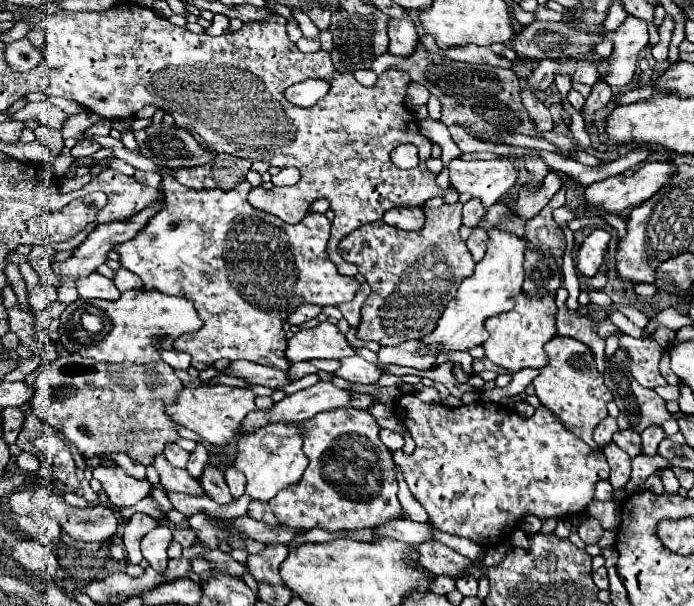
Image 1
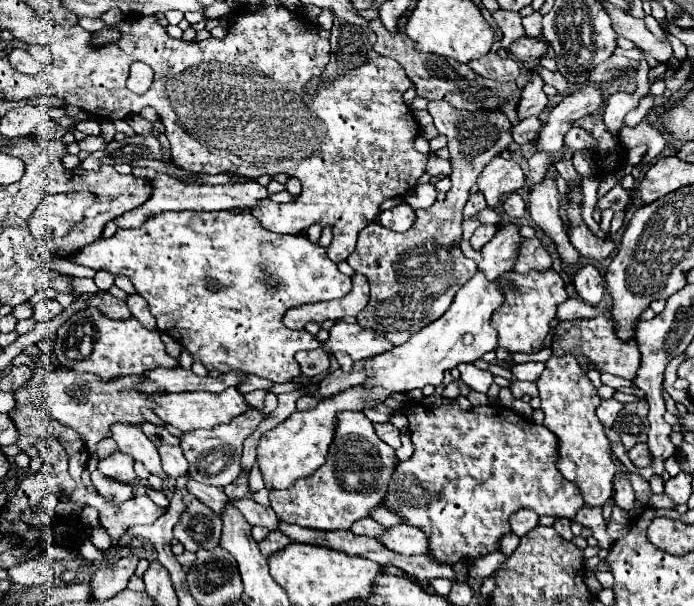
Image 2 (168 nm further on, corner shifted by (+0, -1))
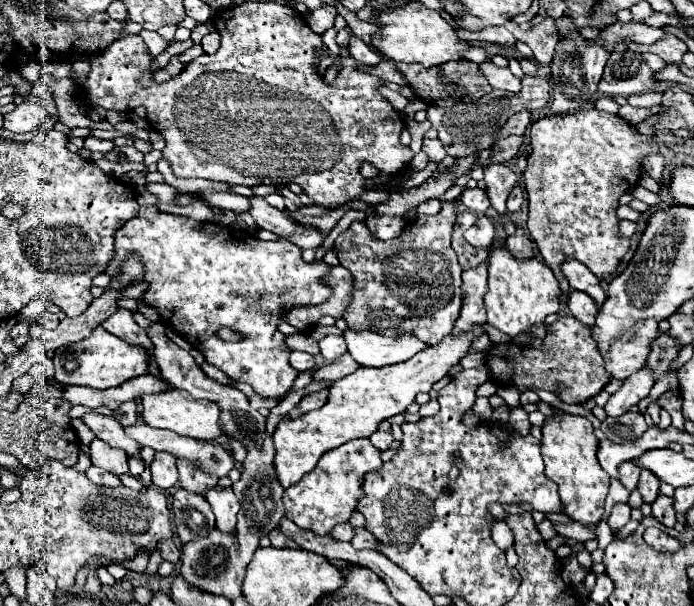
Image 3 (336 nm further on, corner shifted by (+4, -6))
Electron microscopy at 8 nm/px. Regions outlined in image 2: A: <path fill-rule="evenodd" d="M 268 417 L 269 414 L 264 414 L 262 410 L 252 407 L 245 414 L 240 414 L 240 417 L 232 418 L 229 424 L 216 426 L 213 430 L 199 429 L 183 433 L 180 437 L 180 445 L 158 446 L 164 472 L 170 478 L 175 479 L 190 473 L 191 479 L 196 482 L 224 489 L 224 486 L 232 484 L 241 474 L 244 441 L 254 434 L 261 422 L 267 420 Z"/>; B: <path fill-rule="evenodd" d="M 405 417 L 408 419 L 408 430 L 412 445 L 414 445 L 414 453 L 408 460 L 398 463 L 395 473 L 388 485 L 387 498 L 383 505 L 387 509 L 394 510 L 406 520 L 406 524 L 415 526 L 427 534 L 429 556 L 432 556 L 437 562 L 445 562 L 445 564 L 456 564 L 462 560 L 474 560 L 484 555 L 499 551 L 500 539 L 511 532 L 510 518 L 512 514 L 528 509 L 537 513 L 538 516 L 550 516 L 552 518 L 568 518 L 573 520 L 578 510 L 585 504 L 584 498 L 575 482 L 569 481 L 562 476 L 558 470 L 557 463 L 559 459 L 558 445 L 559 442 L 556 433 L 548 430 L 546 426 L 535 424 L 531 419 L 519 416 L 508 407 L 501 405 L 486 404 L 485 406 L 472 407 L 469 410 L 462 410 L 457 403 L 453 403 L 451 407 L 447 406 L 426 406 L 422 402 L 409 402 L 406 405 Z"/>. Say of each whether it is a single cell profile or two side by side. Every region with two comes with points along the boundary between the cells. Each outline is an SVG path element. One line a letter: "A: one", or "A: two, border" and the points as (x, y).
A: two, border (180, 445), (188, 464), (188, 472)
B: one

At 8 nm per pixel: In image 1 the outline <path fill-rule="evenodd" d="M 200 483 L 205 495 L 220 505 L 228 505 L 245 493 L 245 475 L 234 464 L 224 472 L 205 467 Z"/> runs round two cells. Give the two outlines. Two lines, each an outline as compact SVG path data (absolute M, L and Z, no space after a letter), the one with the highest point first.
M234 464L228 466L228 469L223 472L230 493L234 496L234 499L238 499L245 493L245 475L243 475L239 469L234 467Z
M205 467L200 483L205 495L220 505L228 505L235 500L230 493L224 473L217 468Z

